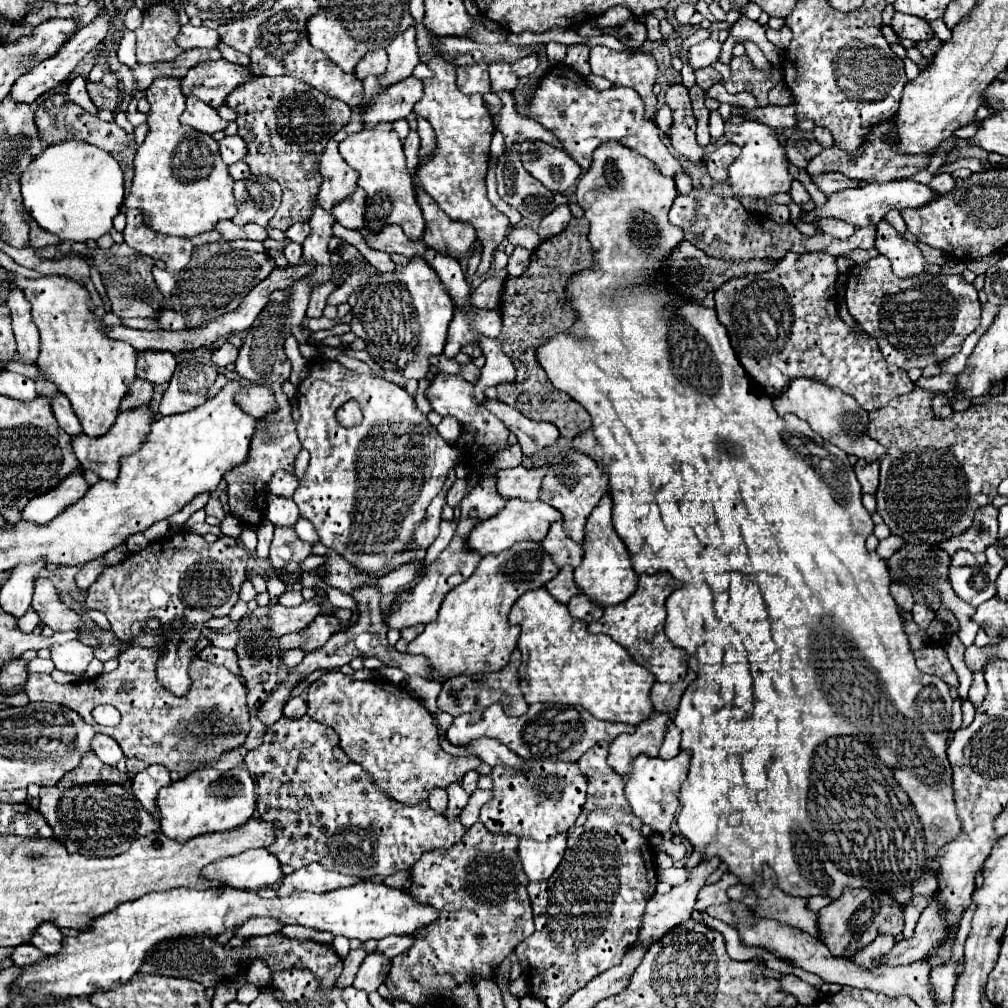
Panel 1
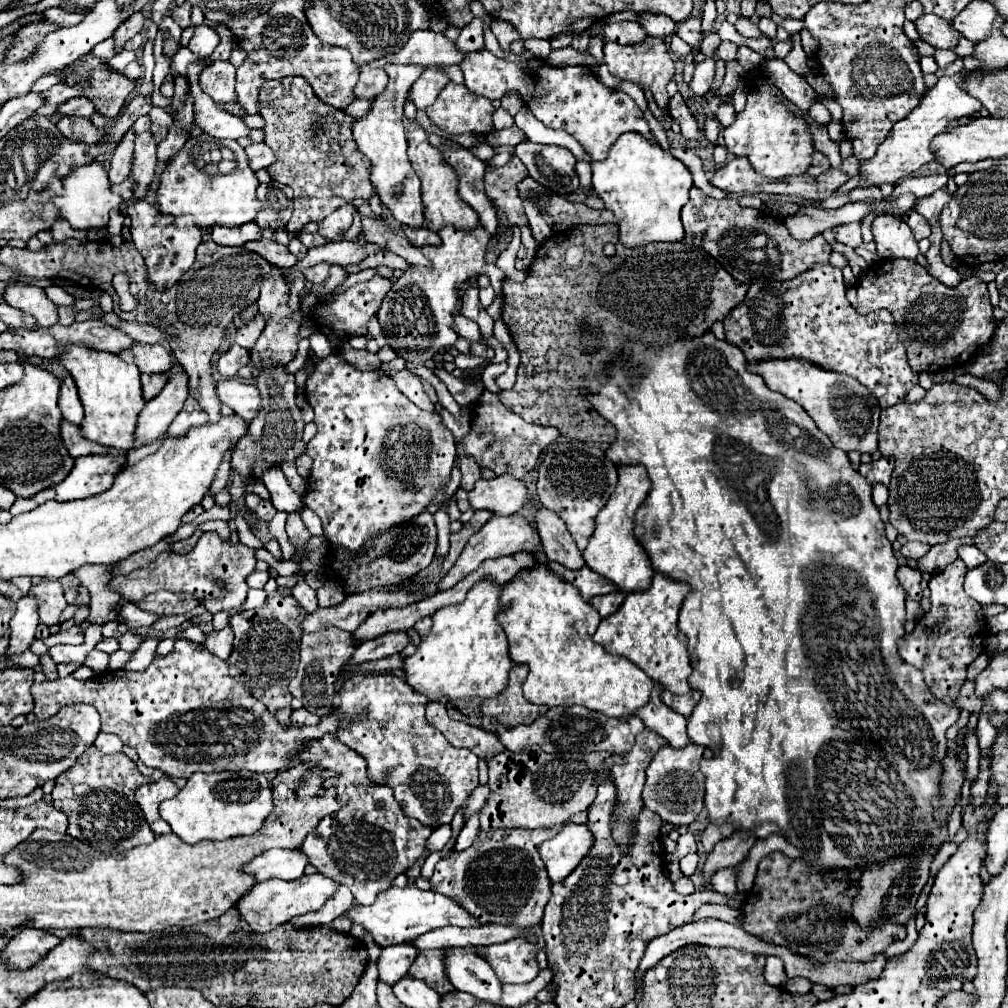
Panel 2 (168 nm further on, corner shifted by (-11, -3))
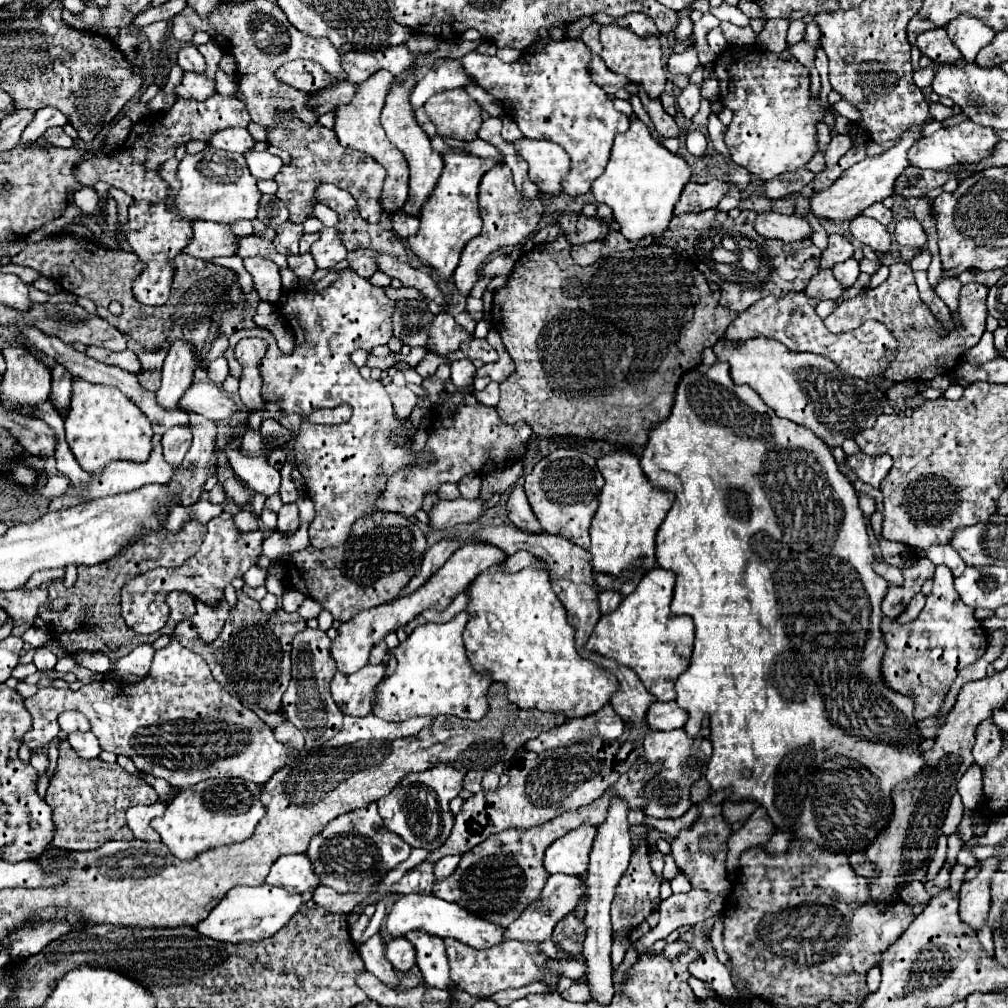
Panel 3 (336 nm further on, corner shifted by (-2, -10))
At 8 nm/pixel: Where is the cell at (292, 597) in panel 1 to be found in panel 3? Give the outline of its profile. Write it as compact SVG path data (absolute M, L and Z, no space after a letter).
M306 597L306 599L304 599L304 603L302 603L302 605L300 605L300 609L298 609L298 613L300 613L306 621L308 621L308 619L316 619L320 611L322 611L322 605L320 605L318 601L310 599L310 597Z

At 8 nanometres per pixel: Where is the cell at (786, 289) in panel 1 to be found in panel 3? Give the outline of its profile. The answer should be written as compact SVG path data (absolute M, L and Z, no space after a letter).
M804 291L786 293L782 297L764 297L756 301L754 305L750 305L744 313L740 313L732 321L732 325L724 333L724 339L732 343L742 343L754 337L774 339L788 345L790 351L810 351L810 353L822 355L838 363L838 369L846 371L846 375L862 377L868 385L878 385L874 383L874 379L892 383L886 377L886 371L890 363L894 361L894 351L898 347L894 335L890 335L890 331L876 321L866 321L862 323L860 329L854 329L848 333L830 333L824 321L816 313L818 303L820 303L818 297L808 297Z

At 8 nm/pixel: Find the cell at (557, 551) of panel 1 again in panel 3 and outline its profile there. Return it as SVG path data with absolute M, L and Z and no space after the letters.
M516 485L510 493L510 499L506 503L508 509L508 519L522 531L528 533L544 533L542 525L538 523L536 515L532 513L532 507L528 505L528 499L524 495L524 489L520 485Z

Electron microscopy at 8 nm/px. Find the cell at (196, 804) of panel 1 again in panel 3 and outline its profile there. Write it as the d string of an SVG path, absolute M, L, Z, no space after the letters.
M206 779L202 783L196 783L194 787L182 789L180 795L168 803L166 813L162 817L152 819L150 825L162 837L162 843L170 849L172 855L176 855L178 859L194 859L198 853L206 849L248 839L262 817L264 805L260 803L260 785L244 779Z

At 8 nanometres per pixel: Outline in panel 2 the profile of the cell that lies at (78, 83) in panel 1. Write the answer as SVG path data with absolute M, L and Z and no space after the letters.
M71 98L67 102L63 102L57 108L57 114L61 116L81 116L81 118L89 118L91 114L95 114L93 104L89 104L87 98Z

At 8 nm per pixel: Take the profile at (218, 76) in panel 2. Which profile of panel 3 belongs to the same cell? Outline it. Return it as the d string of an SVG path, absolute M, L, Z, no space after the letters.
M184 73L180 87L176 89L180 97L184 99L196 99L196 101L204 101L210 95L216 93L216 83L206 75L198 75L198 73Z

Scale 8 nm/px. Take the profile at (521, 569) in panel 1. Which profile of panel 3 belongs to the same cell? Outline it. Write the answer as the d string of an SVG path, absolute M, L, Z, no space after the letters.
M460 611L446 623L426 623L412 631L412 635L392 649L398 661L396 671L378 683L378 703L374 715L386 721L404 721L416 715L456 715L460 719L478 721L488 711L488 687L492 685L490 673L478 673L466 655L462 631L468 623L468 613Z

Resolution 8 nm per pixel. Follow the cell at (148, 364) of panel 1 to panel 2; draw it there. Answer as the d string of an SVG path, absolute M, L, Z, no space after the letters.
M135 342L133 346L119 352L119 358L127 364L135 364L145 374L167 372L173 366L171 354L161 344L141 344Z

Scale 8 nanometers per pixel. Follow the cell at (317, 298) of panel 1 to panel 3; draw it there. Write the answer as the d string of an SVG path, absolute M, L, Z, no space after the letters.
M306 253L306 255L290 255L288 257L288 267L292 269L294 275L298 275L298 279L308 279L316 271L316 263L314 263L310 253Z

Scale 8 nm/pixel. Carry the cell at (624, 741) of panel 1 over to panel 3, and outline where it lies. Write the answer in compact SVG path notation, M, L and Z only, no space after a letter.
M610 799L608 815L602 825L598 825L598 835L594 839L594 849L590 853L590 865L586 875L586 943L584 943L584 957L586 957L586 977L590 983L592 999L600 1005L608 1005L614 997L614 985L612 985L612 963L610 963L610 949L612 949L612 925L610 925L610 903L614 897L614 889L628 869L628 861L632 855L632 841L630 841L630 823L628 823L628 811L626 799Z

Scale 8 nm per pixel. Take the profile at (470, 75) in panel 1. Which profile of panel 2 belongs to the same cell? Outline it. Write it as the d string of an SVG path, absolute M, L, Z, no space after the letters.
M489 50L471 52L459 64L465 74L465 86L489 100L503 98L505 92L521 94L531 114L547 128L569 132L593 160L605 160L613 142L625 132L639 132L651 138L651 130L643 120L643 112L637 108L633 98L623 90L603 86L591 68L587 66L549 66L541 58L527 62L507 62L493 56Z

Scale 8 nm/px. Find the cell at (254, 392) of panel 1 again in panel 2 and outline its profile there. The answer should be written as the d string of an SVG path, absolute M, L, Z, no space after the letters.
M235 378L221 380L221 382L217 382L215 392L217 392L217 398L221 400L221 404L229 406L237 416L243 416L243 420L247 420L247 422L251 422L253 416L261 408L259 390L253 384L239 382Z

